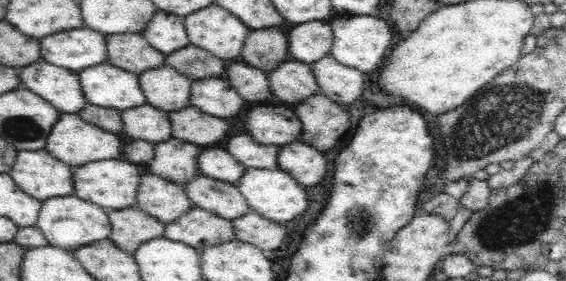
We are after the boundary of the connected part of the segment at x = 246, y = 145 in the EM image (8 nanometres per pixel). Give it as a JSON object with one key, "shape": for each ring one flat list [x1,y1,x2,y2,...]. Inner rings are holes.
{"shape":[[249,134,234,136,226,142,226,150,246,169,276,170,276,145,257,143]]}

